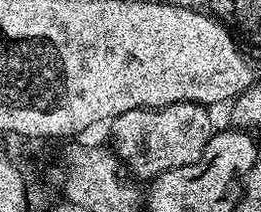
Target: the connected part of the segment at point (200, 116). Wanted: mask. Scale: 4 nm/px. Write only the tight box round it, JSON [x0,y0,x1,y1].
[110,102,213,180]

